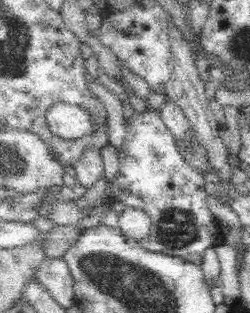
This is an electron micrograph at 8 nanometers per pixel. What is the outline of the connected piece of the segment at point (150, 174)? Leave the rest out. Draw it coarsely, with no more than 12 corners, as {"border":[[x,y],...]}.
{"border":[[157,110],[124,118],[113,202],[151,222],[144,249],[203,264],[222,245],[191,168]]}

